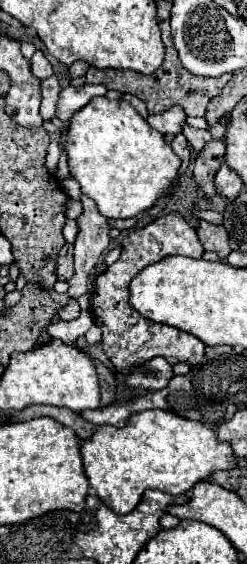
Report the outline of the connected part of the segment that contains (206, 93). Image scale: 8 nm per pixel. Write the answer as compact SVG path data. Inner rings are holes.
M161 22L161 38L165 44L165 60L163 64L153 72L153 74L141 74L135 70L101 70L101 68L89 68L87 70L87 82L89 84L105 84L109 90L117 90L121 94L129 92L137 98L141 98L147 104L149 114L161 114L173 106L181 106L185 110L187 116L203 116L207 102L217 96L217 90L221 90L221 86L225 86L225 82L229 82L231 74L223 74L219 78L201 78L201 76L193 76L189 74L177 56L177 50L173 48L173 40L171 40L171 30L169 30L169 22Z

